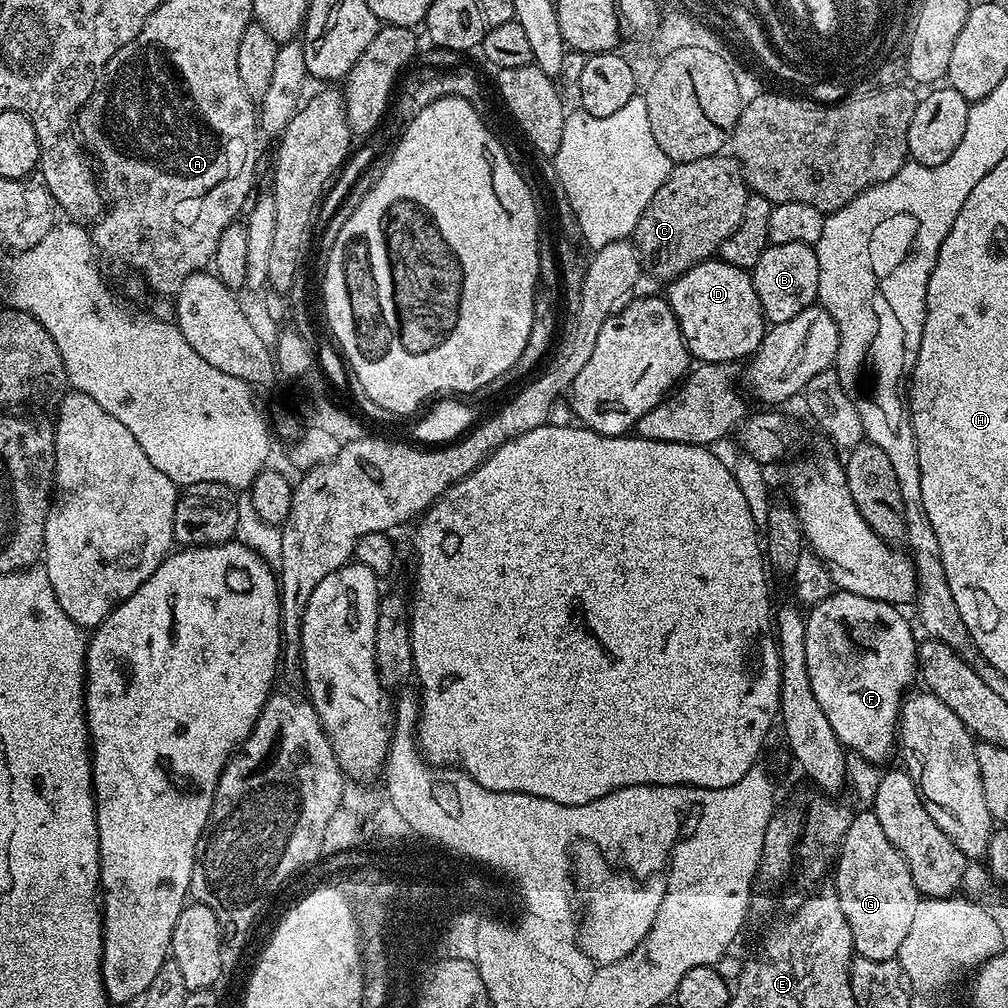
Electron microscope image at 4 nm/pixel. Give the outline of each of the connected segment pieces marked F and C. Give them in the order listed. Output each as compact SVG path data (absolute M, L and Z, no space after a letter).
M836 590L813 605L805 619L807 673L814 698L841 744L868 760L884 760L891 754L892 746L895 747L900 705L905 690L911 687L909 684L918 672L918 640L901 612L895 604Z
M717 154L685 164L673 163L666 182L650 198L630 237L641 265L663 282L671 282L703 260L713 259L722 242L738 230L749 195L744 170L735 155Z

